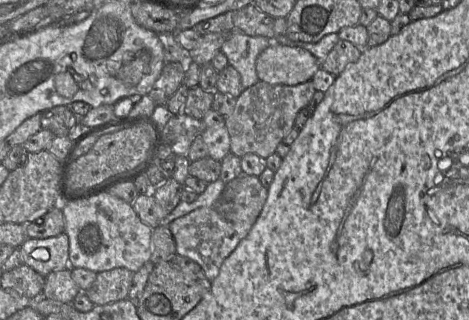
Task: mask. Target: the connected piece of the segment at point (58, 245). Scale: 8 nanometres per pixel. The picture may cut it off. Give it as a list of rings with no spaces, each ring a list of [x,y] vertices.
[[[66,233],[49,238],[27,238],[19,247],[22,263],[28,265],[40,275],[47,277],[53,271],[69,267],[69,239]]]

